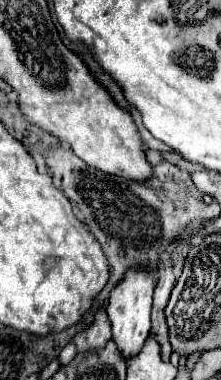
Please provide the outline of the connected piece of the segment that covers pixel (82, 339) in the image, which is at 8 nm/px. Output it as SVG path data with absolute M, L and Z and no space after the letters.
M99 310L95 316L93 326L89 326L85 332L77 334L73 344L77 346L77 354L79 352L91 352L91 350L99 350L105 348L105 344L111 338L111 326L109 326L109 318L105 314L105 310Z

